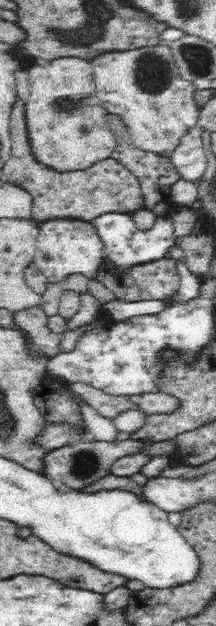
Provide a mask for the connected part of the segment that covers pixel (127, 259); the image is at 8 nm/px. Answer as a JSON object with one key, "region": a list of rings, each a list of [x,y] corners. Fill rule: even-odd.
{"region":[[[107,212],[92,217],[88,223],[95,230],[97,238],[101,240],[105,254],[122,267],[162,259],[167,249],[173,246],[176,240],[173,235],[173,221],[170,217],[158,217],[154,228],[148,232],[142,232],[136,226],[131,213]]]}

